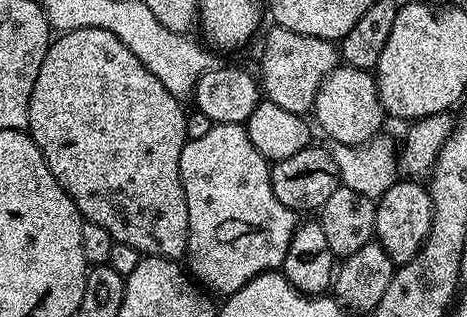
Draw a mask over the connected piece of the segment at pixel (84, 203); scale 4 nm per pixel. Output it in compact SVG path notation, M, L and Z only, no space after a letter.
M98 27L69 29L51 42L30 95L27 132L40 148L54 179L70 195L80 216L110 231L115 243L126 243L141 255L180 259L188 251L188 212L180 178L186 135L186 109L110 31Z

